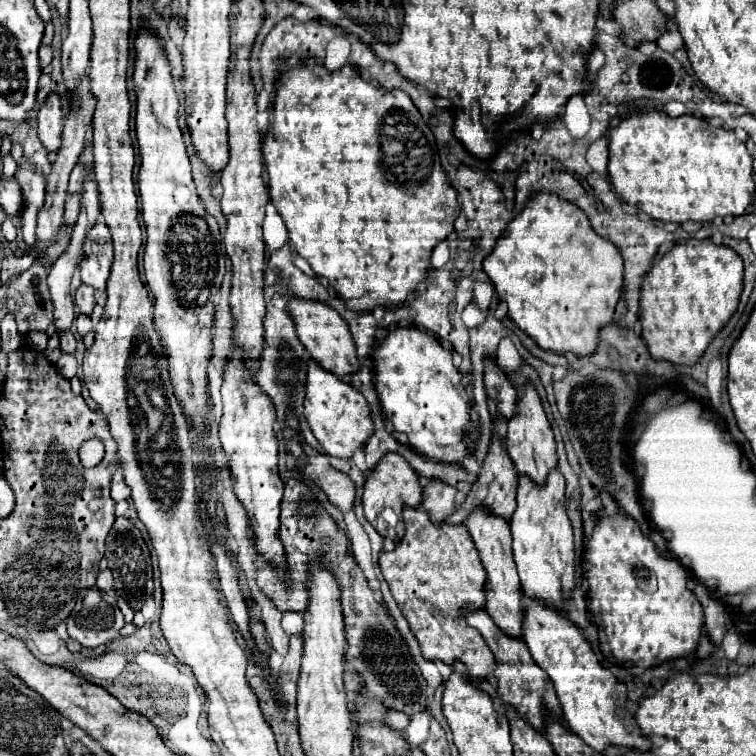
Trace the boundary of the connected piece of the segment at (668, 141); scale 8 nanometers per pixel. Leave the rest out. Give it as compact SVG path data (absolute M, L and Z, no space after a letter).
M633 110L619 126L609 128L609 178L615 192L639 212L655 220L665 222L711 222L717 216L741 216L755 210L755 182L753 182L753 158L749 156L745 142L735 136L733 130L713 128L707 120L693 114L677 118L657 110Z

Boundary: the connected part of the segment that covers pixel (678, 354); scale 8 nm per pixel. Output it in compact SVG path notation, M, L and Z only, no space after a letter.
M687 240L687 242L675 244L667 254L663 254L659 260L653 262L653 266L647 270L647 274L643 276L643 282L641 282L641 292L639 292L641 294L641 298L639 298L641 312L639 312L639 320L641 320L641 326L643 326L643 340L645 340L651 356L655 360L669 360L673 364L693 364L693 362L697 362L701 358L701 354L705 352L707 344L715 338L715 334L725 326L725 322L735 312L735 308L739 304L741 288L743 288L743 260L739 258L739 254L735 254L735 250L731 250L729 246L723 246L723 244L717 246L711 240Z

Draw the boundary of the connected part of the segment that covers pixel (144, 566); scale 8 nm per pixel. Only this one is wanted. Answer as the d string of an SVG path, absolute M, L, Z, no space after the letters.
M119 516L107 536L107 542L105 542L105 558L109 562L109 570L113 572L113 578L115 578L115 592L121 600L125 600L135 612L141 610L143 602L153 598L153 570L151 570L151 554L149 554L149 548L139 532L139 528Z

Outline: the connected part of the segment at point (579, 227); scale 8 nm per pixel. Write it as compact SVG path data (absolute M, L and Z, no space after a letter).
M537 192L527 200L519 216L501 232L491 254L485 256L483 270L493 282L499 298L509 306L509 318L535 338L541 348L557 354L593 354L597 332L603 324L613 320L623 286L623 258L619 248L591 228L587 214L575 206L575 202L549 192Z

